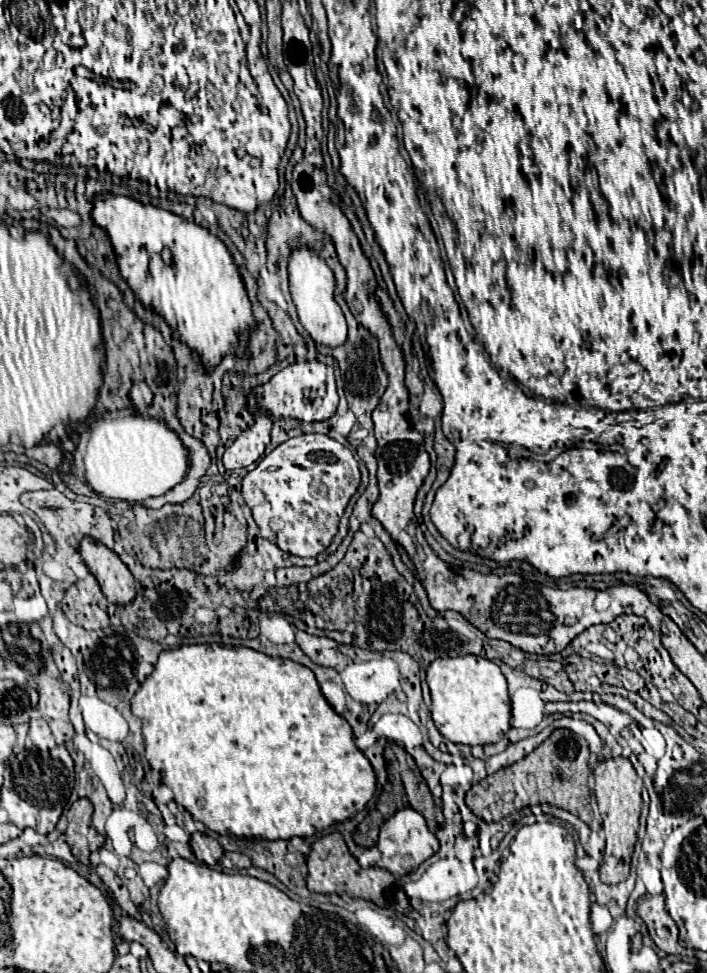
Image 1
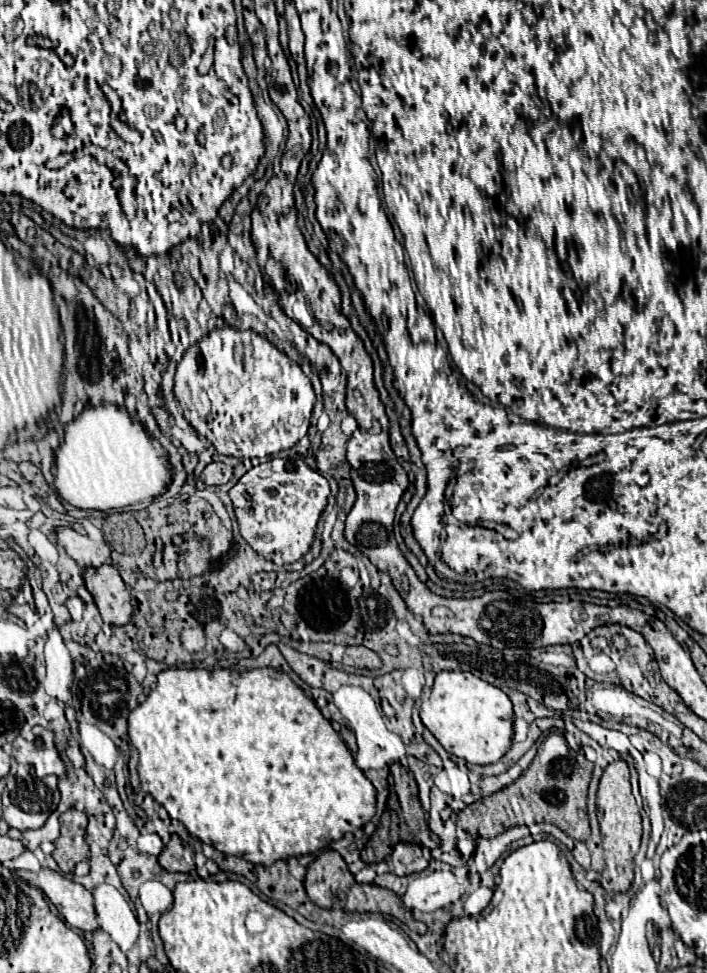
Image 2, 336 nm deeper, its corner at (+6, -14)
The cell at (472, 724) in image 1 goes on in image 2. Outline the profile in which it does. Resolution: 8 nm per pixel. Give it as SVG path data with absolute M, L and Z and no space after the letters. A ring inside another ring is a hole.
M440 672L430 698L422 702L420 718L450 754L470 764L494 764L512 744L514 710L510 698L470 672Z

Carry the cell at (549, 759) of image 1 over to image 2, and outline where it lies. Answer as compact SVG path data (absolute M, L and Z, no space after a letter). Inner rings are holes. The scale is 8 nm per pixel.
M550 734L540 746L534 764L518 780L460 811L457 814L457 824L473 838L478 836L489 839L513 826L548 822L564 830L570 838L584 842L590 836L586 796L592 768L594 764L588 762L582 752L574 752L562 746L560 734Z

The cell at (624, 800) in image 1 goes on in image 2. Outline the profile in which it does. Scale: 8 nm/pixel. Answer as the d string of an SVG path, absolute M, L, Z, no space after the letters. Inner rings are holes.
M624 760L612 762L602 778L600 778L600 788L597 790L597 817L600 820L600 832L602 832L602 844L604 844L604 860L606 868L610 872L610 882L614 892L628 892L630 884L634 880L634 856L640 848L640 838L642 838L642 820L640 820L640 810L630 792L630 772L628 764Z

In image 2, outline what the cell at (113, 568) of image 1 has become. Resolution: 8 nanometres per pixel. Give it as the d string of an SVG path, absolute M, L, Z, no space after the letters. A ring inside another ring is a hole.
M112 564L100 568L88 568L84 572L84 584L94 596L94 602L106 624L124 626L132 618L130 592Z

